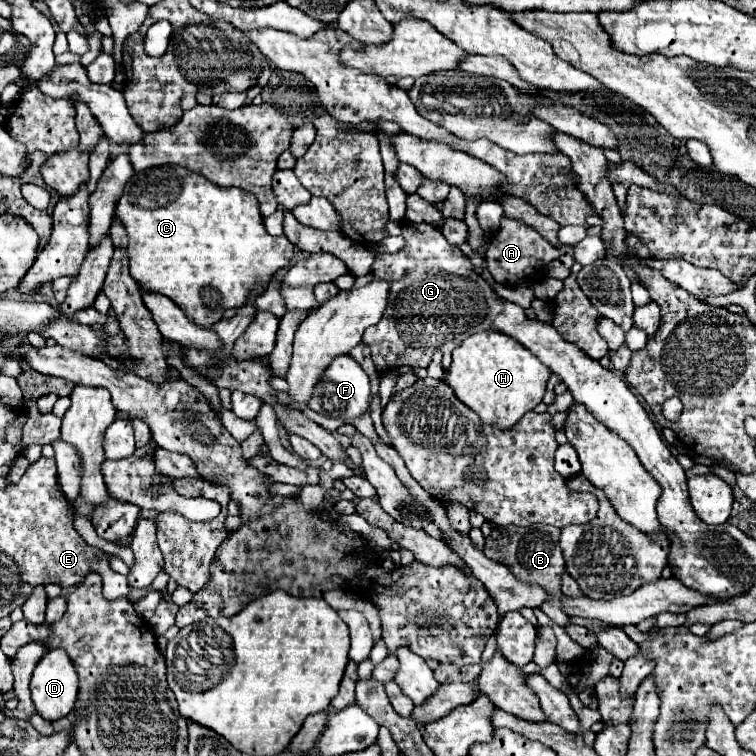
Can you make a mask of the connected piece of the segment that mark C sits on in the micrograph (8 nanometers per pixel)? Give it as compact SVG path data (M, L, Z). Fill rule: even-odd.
M164 164L164 166L158 166L158 168L150 168L150 186L146 186L146 182L140 178L140 176L132 176L124 188L124 194L116 206L116 214L122 216L122 222L128 230L128 238L130 238L130 246L128 246L128 258L130 258L130 274L136 282L140 282L140 286L144 290L150 290L150 292L158 292L158 294L164 294L168 296L182 312L186 312L188 318L192 318L192 322L196 322L198 326L212 326L214 322L218 322L222 318L222 314L228 310L228 308L240 308L240 306L246 306L248 304L248 298L252 294L262 294L266 288L268 288L268 282L272 278L272 274L280 268L286 268L288 262L294 258L294 244L288 240L286 242L286 236L270 236L264 228L264 220L260 216L260 210L258 210L258 200L254 198L254 194L246 194L246 190L238 190L238 188L220 188L216 184L212 184L208 178L204 178L202 174L196 174L196 172L190 172L186 168L182 168L180 164Z

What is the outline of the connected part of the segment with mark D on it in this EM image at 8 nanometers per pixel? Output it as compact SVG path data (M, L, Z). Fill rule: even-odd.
M56 648L56 650L50 650L48 654L44 654L44 658L34 668L30 690L32 690L32 702L36 706L36 712L48 722L56 722L74 710L74 702L76 702L76 694L78 694L78 674L76 674L68 654L62 648Z

